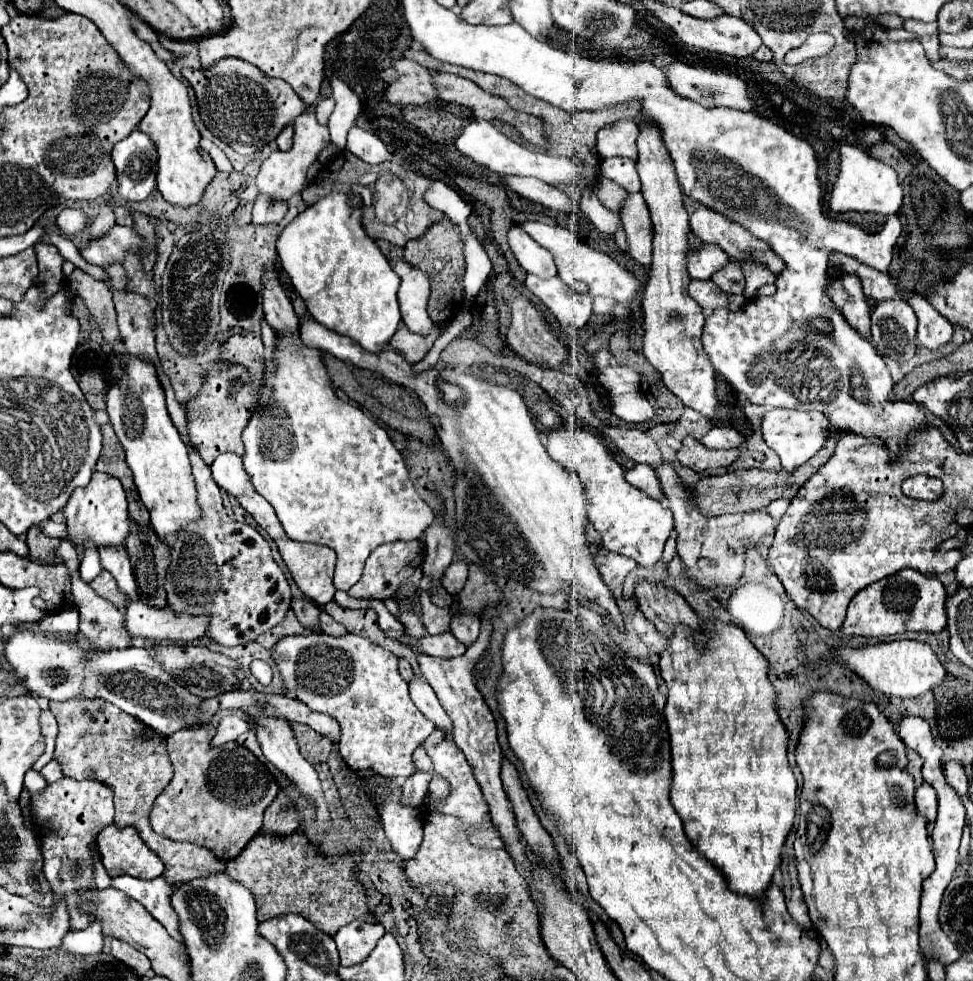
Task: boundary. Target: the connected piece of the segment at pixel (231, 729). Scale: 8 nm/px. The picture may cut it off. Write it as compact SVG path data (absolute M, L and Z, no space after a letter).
M230 714L230 716L224 716L216 728L216 734L212 738L212 746L222 746L230 740L236 740L240 734L244 734L246 730L250 730L252 724L246 722L244 718L236 716L236 714Z

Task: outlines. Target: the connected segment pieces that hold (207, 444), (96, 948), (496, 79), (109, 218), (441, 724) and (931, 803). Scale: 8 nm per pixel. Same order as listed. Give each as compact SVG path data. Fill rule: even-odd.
M214 362L206 370L202 388L192 398L188 398L184 404L190 444L198 450L200 458L206 464L212 464L214 458L226 450L236 452L238 456L244 456L246 450L242 446L242 430L248 426L260 398L270 392L272 392L272 388L268 388L264 384L254 386L248 368L242 364Z
M92 922L84 930L66 934L62 938L58 950L64 950L64 952L74 954L74 956L94 956L94 954L102 952L104 940L106 940L106 936L102 934L100 922Z
M408 48L408 50L404 50L402 56L414 60L414 62L418 62L418 64L422 64L424 68L428 68L428 70L432 70L432 72L442 72L442 70L444 70L444 72L452 72L452 74L458 74L458 76L462 76L462 78L468 78L468 80L472 80L474 84L478 84L480 88L484 88L486 92L506 98L508 104L510 104L514 110L528 112L528 114L534 114L534 116L546 120L548 126L550 126L550 148L546 148L546 152L558 154L558 156L560 156L560 154L564 154L564 156L598 156L598 152L596 152L596 132L598 132L602 126L606 126L606 124L610 124L610 122L614 122L614 120L620 120L620 118L636 118L636 116L638 116L638 110L640 110L640 102L632 100L632 102L626 102L626 104L608 106L608 108L598 110L598 112L576 112L576 114L572 114L572 112L566 112L564 108L556 108L556 106L552 106L552 104L548 104L548 102L544 102L544 100L538 100L538 98L534 98L534 96L530 96L530 94L526 94L526 92L522 94L522 88L518 88L514 82L510 82L510 80L506 80L506 78L502 78L502 76L486 74L486 72L478 72L478 70L470 70L470 68L462 68L462 66L452 66L452 64L434 60L432 56L426 56L426 52L422 52L422 50L412 50L412 48Z
M102 204L100 214L96 216L96 220L94 220L94 222L90 224L90 228L88 228L88 234L86 234L88 242L106 236L106 234L110 232L110 228L114 228L114 226L116 226L116 220L114 220L114 212L112 212L112 208L110 208L108 204Z
M414 678L410 682L410 696L412 696L412 702L416 704L416 708L430 720L434 722L434 726L438 730L442 730L446 734L446 740L452 738L452 720L450 716L444 712L440 700L436 698L434 690L430 688L430 684L426 684L424 678Z
M924 782L920 788L916 788L914 802L916 802L916 812L924 816L928 824L936 820L936 792L934 788L930 788L930 784Z

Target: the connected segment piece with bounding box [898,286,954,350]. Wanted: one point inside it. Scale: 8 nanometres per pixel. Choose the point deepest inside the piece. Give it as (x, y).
(934, 330)

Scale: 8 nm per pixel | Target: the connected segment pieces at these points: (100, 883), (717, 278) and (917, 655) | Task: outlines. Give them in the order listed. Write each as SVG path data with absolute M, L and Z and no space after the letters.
M96 854L96 866L94 866L94 872L96 872L96 876L94 876L96 888L104 890L104 888L110 888L110 886L112 886L112 878L106 874L106 870L104 870L104 866L102 866L98 854Z
M730 260L730 264L726 268L720 268L718 272L714 272L712 282L722 288L728 294L742 294L746 288L746 280L744 280L744 270L742 266L738 266L738 262Z
M914 640L878 642L878 644L862 646L862 648L836 648L834 656L838 656L838 660L846 664L846 668L850 668L854 674L866 680L870 688L886 696L914 698L938 686L946 676L946 670L942 668L932 648L928 644L914 642Z

